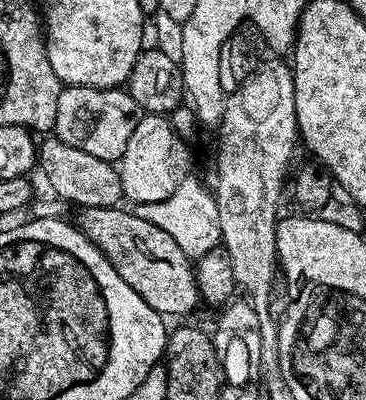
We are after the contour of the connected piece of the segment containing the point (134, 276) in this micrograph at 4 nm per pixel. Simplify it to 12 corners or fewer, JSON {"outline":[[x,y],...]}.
{"outline":[[135,210],[78,227],[165,318],[201,303],[193,261]]}

